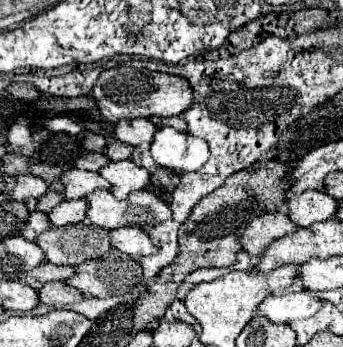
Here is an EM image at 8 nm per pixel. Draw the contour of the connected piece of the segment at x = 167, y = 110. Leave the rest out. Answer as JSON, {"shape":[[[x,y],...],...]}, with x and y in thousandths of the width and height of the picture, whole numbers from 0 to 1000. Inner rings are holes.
{"shape":[[[344,190],[327,202],[303,202],[268,265],[292,323],[321,352],[350,352],[362,340],[496,340],[531,329],[560,300],[560,254],[531,219],[437,207],[437,202],[391,202],[373,190]]]}

